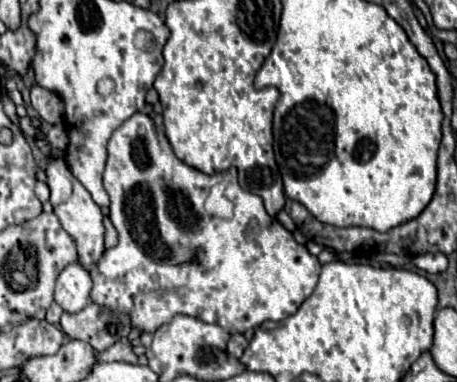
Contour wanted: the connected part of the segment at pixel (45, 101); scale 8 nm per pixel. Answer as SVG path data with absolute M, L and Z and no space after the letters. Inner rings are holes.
M32 86L30 100L32 100L32 108L38 112L38 116L44 122L48 122L48 124L64 122L64 104L58 94L54 94L42 86Z

